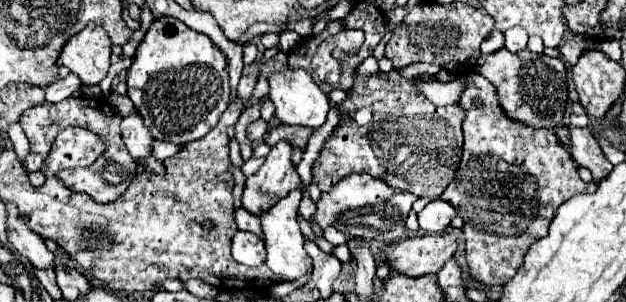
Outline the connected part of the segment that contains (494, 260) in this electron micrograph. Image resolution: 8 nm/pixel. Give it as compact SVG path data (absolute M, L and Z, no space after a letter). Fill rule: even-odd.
M477 71L469 73L463 89L463 159L455 173L455 183L451 183L441 199L453 201L459 217L463 217L463 235L467 243L467 263L471 267L471 277L481 281L483 285L503 285L507 283L523 265L523 257L527 249L547 235L547 229L553 221L553 215L561 203L579 193L593 193L595 183L585 183L577 175L577 163L567 155L567 151L559 145L555 133L529 129L527 125L513 125L497 105L497 95L493 85L479 75ZM485 209L499 211L503 215L481 215Z

